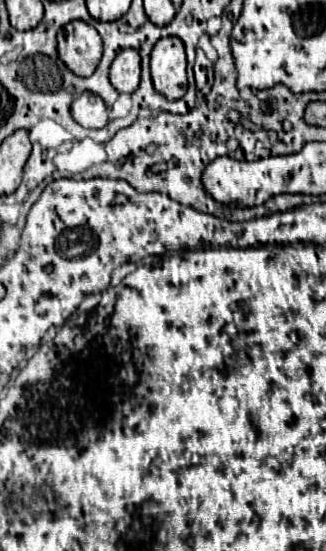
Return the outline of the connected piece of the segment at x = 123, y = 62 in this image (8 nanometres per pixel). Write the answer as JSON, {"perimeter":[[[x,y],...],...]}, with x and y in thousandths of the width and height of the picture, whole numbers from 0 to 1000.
{"perimeter":[[[414,89],[371,93],[340,114],[334,143],[365,169],[408,169],[426,154],[426,136],[433,136],[433,111]]]}

